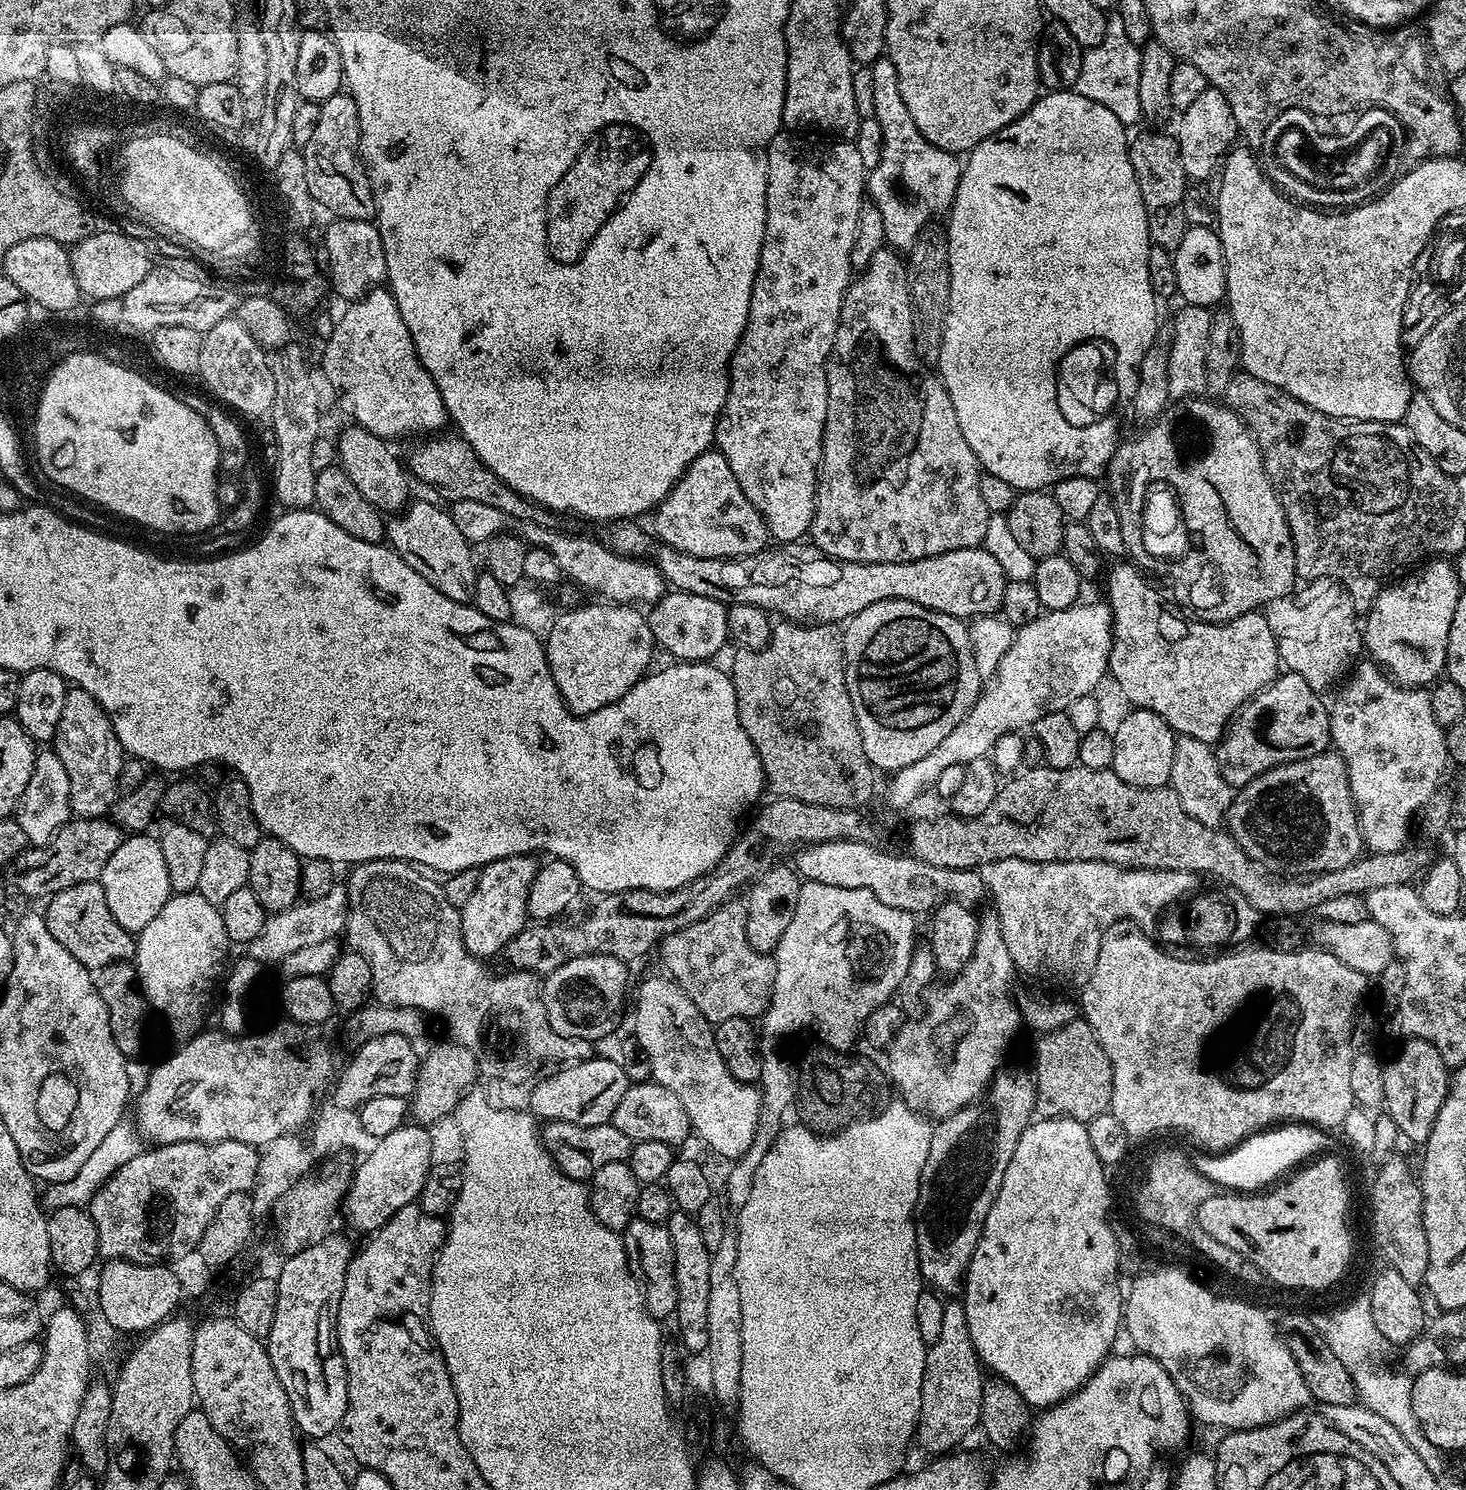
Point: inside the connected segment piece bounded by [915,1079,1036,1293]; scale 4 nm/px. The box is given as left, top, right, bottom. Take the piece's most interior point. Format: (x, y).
(969, 1151)

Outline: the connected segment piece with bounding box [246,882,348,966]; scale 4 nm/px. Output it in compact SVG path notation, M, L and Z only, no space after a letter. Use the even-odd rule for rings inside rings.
M337 882L334 890L330 890L323 898L314 898L313 900L304 900L292 905L291 908L281 912L273 912L267 917L262 926L262 931L258 933L258 938L254 938L246 946L246 952L253 960L259 961L262 966L268 964L275 965L282 961L288 954L301 950L304 946L310 946L312 943L320 943L326 939L337 939L344 932L346 918L348 917L348 890L343 883Z

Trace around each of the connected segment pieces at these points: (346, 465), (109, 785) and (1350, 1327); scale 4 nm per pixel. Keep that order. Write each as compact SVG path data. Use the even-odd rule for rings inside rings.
M349 423L349 428L340 432L340 437L335 437L336 455L339 467L345 474L366 494L366 502L370 502L384 514L397 514L404 511L410 503L408 497L409 473L400 465L398 457L392 453L392 448L383 436L375 436L370 430L366 430L361 424Z
M79 686L69 687L66 702L62 706L62 718L56 723L55 740L54 751L58 754L58 758L62 758L62 766L66 766L66 774L70 776L70 798L73 813L80 818L107 817L118 799L120 792L118 774L124 765L126 753L114 734L114 726L104 713L104 707L86 689Z
M1360 1292L1360 1295L1342 1308L1326 1316L1315 1315L1314 1321L1327 1346L1350 1374L1357 1399L1370 1410L1374 1410L1374 1414L1382 1414L1386 1422L1391 1422L1398 1430L1398 1434L1402 1434L1402 1438L1406 1438L1406 1442L1414 1446L1418 1458L1426 1462L1429 1470L1437 1474L1443 1473L1445 1453L1438 1446L1434 1446L1430 1438L1426 1438L1426 1430L1422 1430L1422 1422L1418 1422L1418 1417L1412 1409L1413 1379L1404 1372L1400 1374L1392 1370L1378 1370L1375 1364L1384 1341L1378 1333L1377 1326L1374 1325L1368 1294Z

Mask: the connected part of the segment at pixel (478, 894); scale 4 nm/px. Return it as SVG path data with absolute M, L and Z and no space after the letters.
M535 855L511 856L485 864L480 869L478 886L466 906L460 909L460 929L466 950L472 956L489 958L507 949L508 943L526 926L528 895L536 877Z

